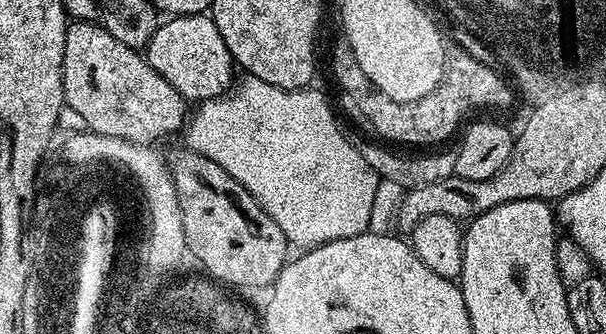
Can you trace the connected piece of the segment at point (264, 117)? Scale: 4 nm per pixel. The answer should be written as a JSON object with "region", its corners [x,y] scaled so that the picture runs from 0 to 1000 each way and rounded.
{"region":[[[406,228],[401,237],[401,246],[398,237],[384,266],[368,281],[365,293],[350,293],[343,305],[332,308],[322,326],[327,332],[322,341],[318,332],[312,344],[310,362],[304,377],[304,404],[307,401],[305,434],[312,446],[322,449],[325,461],[343,467],[343,479],[363,491],[363,503],[370,503],[370,515],[376,515],[376,527],[383,527],[396,548],[426,602],[429,623],[436,635],[442,635],[442,647],[449,647],[449,659],[455,659],[462,695],[469,695],[474,728],[480,740],[498,737],[492,743],[517,743],[520,737],[531,737],[536,725],[553,725],[563,713],[579,713],[589,701],[606,698],[612,686],[611,650],[617,641],[617,602],[624,593],[627,530],[596,467],[592,440],[586,428],[578,428],[564,404],[564,389],[558,380],[556,359],[551,356],[551,329],[545,320],[543,299],[528,272],[518,269],[520,263],[470,269],[469,263],[455,263],[449,251],[436,251],[436,240],[427,234]]]}

